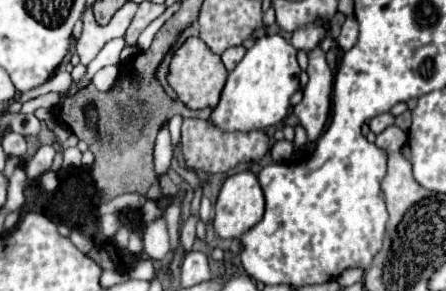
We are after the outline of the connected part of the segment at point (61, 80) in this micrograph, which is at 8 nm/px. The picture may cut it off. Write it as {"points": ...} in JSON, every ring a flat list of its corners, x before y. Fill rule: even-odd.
{"points":[[57,71,57,73,55,73,49,81,45,81,43,85,39,85,39,87,23,93,19,101,27,101,27,99,31,99,31,97,45,95,45,93,63,93,63,91,67,91,67,89,71,87,71,83,73,83,73,79,71,79,71,73,69,73,69,71]]}

